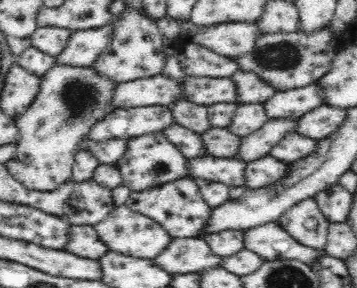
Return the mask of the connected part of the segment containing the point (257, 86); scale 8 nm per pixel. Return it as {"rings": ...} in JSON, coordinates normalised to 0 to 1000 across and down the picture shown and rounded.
{"rings":[[[678,240],[655,250],[644,274],[655,281],[664,323],[661,361],[739,358],[776,319],[762,299],[742,292],[711,250],[683,250]]]}

